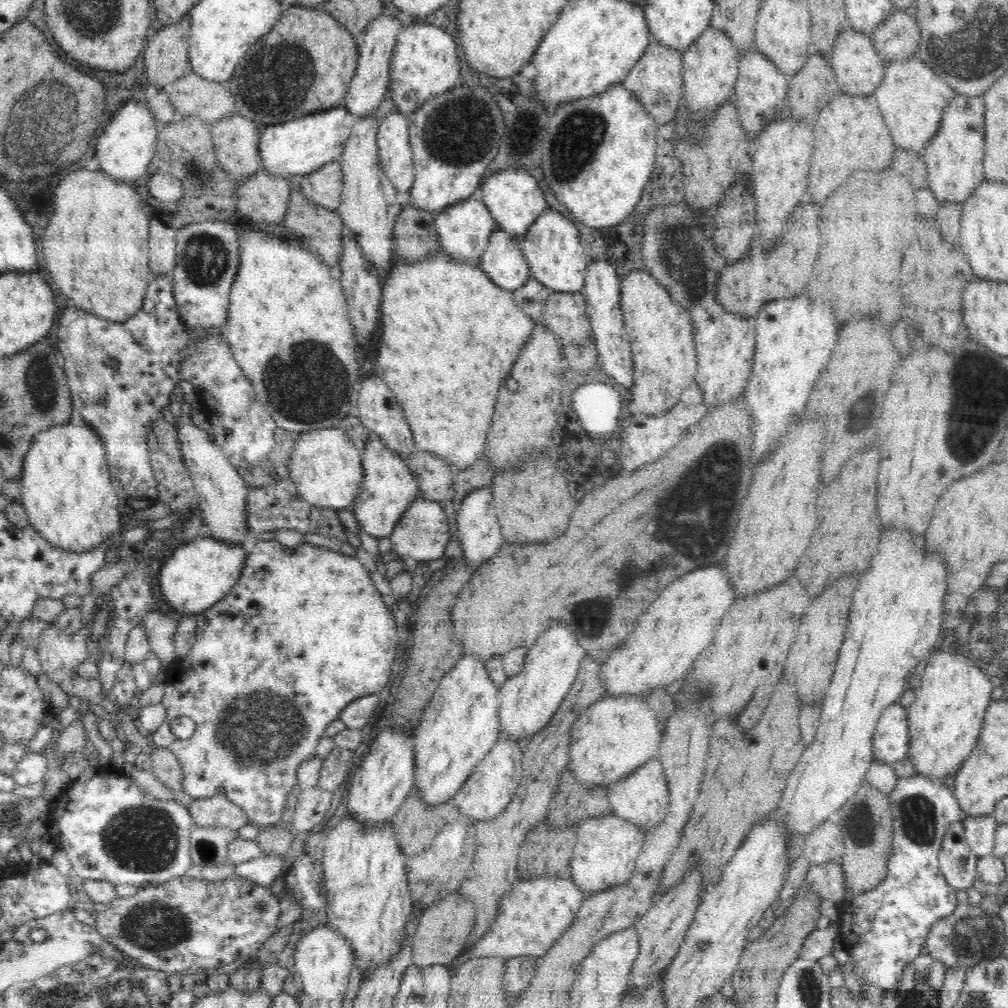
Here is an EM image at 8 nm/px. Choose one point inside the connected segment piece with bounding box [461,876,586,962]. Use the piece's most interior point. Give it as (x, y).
(534, 914)

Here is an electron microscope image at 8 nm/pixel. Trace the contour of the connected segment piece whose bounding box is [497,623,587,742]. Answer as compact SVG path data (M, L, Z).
M564 625L548 628L529 647L524 668L499 686L498 716L502 736L512 737L515 742L540 732L555 715L577 677L581 660L587 655L576 635Z

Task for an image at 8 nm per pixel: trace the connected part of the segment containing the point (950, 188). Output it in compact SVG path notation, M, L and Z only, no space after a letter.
M956 96L944 110L940 132L925 144L928 182L938 202L960 202L975 192L984 179L984 102L982 98Z

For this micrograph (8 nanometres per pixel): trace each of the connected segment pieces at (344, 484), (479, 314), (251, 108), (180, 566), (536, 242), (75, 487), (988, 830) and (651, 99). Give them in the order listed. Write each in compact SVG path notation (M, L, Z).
M338 427L303 434L295 438L291 455L280 460L282 474L294 481L297 492L310 504L337 510L350 508L364 478L361 453Z
M441 252L425 260L424 264L394 263L383 280L382 334L376 350L374 374L392 388L406 414L404 418L410 424L418 450L438 454L454 468L468 468L484 454L498 386L530 338L536 320L514 304L512 291L496 286L478 265L461 264Z
M296 5L281 12L280 18L266 36L261 36L238 64L228 79L237 112L250 120L266 120L272 124L287 123L306 114L321 113L343 104L350 82L354 78L359 57L358 40L322 7Z
M208 536L184 541L160 560L155 581L167 605L183 615L196 615L210 608L230 592L241 576L248 552L242 544L223 542Z
M548 208L528 230L517 239L533 279L553 292L579 293L585 284L585 272L590 256L585 254L578 230L564 214Z
M74 420L51 426L34 436L18 480L21 503L30 525L54 547L82 552L104 544L120 530L123 516L113 488L106 449L100 435Z
M966 816L963 820L965 839L972 853L980 858L991 858L995 845L996 819L988 816Z
M652 41L647 46L647 51L628 71L628 76L625 76L622 82L628 91L634 93L636 98L640 99L648 114L656 121L658 126L670 123L678 110L678 106L682 103L684 82L682 56L681 52Z

